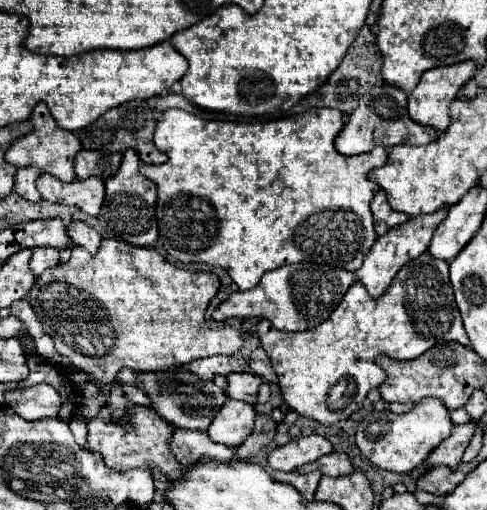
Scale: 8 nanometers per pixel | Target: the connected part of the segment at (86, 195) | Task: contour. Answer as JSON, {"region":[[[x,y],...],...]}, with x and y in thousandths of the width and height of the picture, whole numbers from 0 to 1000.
{"region":[[[84,341],[76,349],[76,373],[88,384],[88,392],[158,404],[187,424],[203,420],[211,388],[216,388],[216,361],[199,345],[179,349],[179,353],[125,357],[121,349],[105,341]]]}

